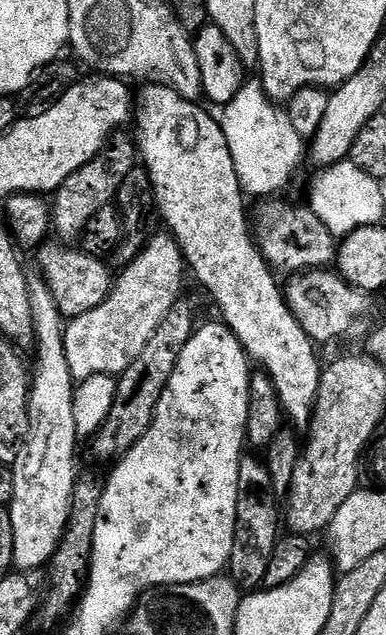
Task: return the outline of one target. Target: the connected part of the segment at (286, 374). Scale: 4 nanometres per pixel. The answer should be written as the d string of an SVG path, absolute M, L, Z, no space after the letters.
M147 83L143 90L138 90L137 103L141 105L141 121L139 123L139 137L137 136L137 153L141 158L142 168L146 169L151 177L151 182L155 185L155 203L157 206L158 216L168 225L170 236L174 237L179 242L180 249L183 250L183 260L186 268L195 272L195 277L211 292L213 300L219 304L219 309L223 312L221 317L222 324L226 325L231 330L231 334L243 344L244 351L247 352L248 358L256 366L262 367L271 381L274 382L276 389L279 392L279 404L286 416L291 417L297 424L306 426L311 420L311 414L315 407L315 402L319 400L319 378L321 376L321 364L319 365L319 357L315 354L317 349L316 342L312 341L311 336L301 327L301 323L297 323L297 319L293 315L293 311L287 306L287 300L284 297L284 290L281 285L275 282L276 274L268 265L263 254L260 253L256 238L247 230L247 209L243 206L245 194L243 188L239 186L237 179L237 167L233 167L233 155L229 155L229 143L225 139L225 131L220 122L214 117L211 118L205 110L202 109L202 104L194 101L185 100L177 91L173 91L168 85L158 83Z

